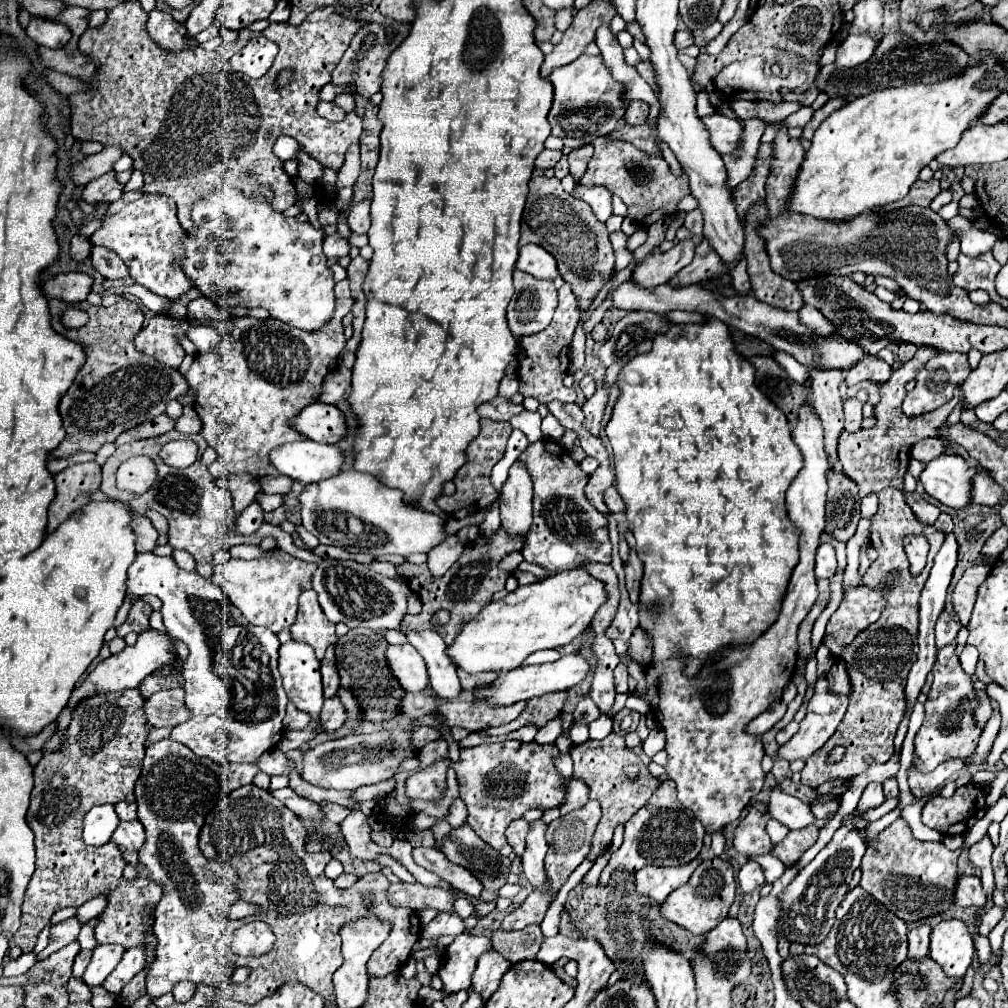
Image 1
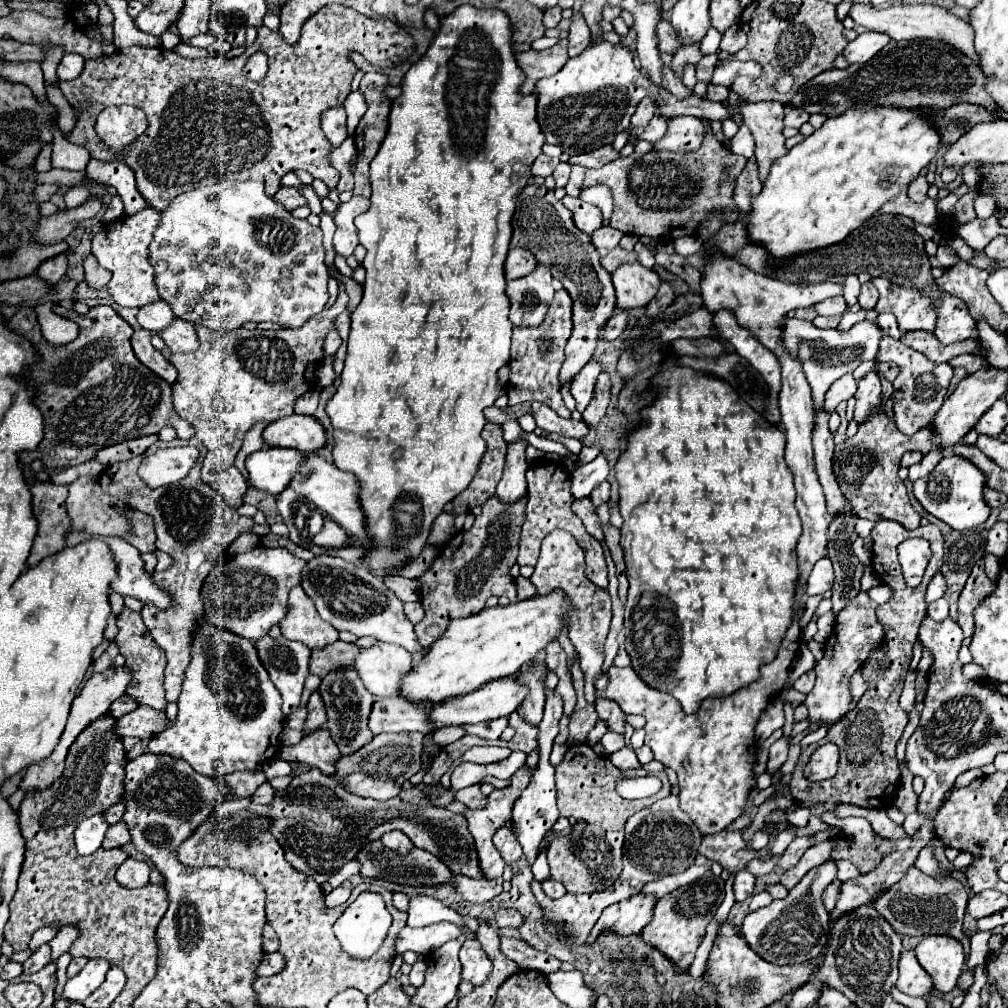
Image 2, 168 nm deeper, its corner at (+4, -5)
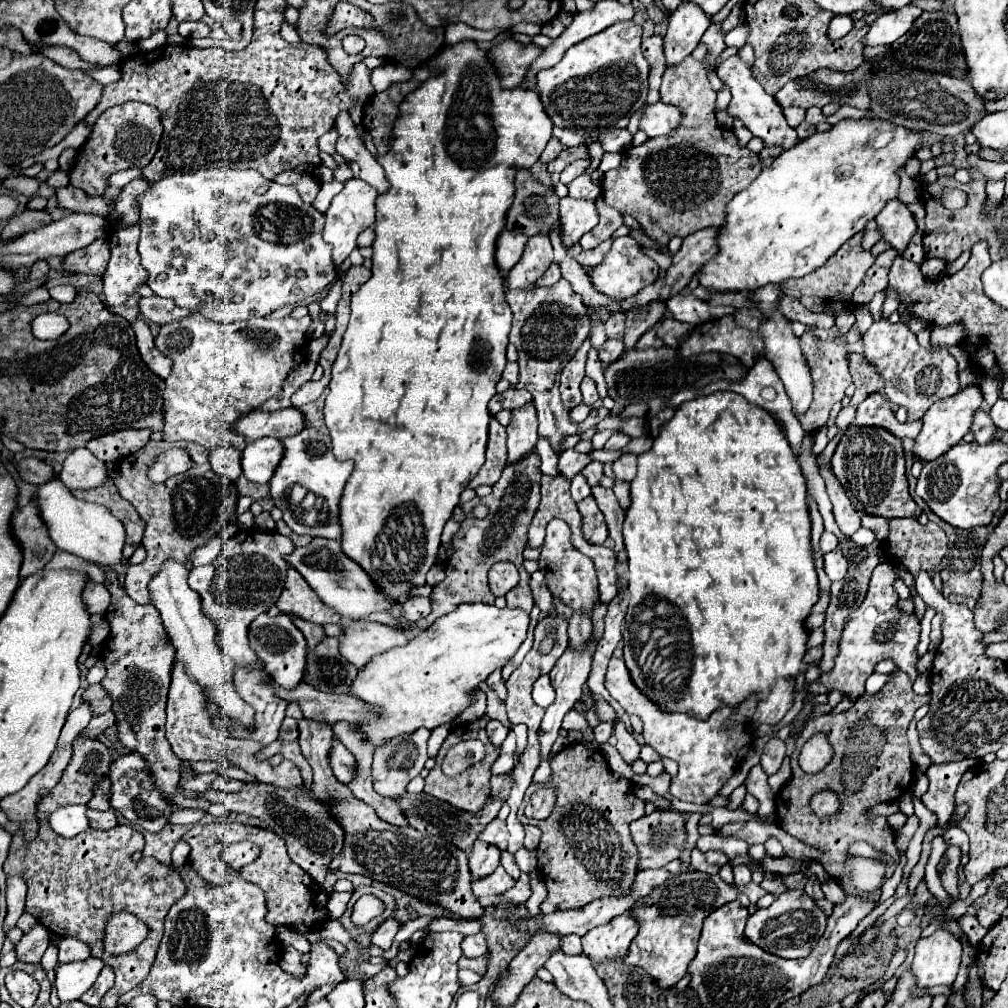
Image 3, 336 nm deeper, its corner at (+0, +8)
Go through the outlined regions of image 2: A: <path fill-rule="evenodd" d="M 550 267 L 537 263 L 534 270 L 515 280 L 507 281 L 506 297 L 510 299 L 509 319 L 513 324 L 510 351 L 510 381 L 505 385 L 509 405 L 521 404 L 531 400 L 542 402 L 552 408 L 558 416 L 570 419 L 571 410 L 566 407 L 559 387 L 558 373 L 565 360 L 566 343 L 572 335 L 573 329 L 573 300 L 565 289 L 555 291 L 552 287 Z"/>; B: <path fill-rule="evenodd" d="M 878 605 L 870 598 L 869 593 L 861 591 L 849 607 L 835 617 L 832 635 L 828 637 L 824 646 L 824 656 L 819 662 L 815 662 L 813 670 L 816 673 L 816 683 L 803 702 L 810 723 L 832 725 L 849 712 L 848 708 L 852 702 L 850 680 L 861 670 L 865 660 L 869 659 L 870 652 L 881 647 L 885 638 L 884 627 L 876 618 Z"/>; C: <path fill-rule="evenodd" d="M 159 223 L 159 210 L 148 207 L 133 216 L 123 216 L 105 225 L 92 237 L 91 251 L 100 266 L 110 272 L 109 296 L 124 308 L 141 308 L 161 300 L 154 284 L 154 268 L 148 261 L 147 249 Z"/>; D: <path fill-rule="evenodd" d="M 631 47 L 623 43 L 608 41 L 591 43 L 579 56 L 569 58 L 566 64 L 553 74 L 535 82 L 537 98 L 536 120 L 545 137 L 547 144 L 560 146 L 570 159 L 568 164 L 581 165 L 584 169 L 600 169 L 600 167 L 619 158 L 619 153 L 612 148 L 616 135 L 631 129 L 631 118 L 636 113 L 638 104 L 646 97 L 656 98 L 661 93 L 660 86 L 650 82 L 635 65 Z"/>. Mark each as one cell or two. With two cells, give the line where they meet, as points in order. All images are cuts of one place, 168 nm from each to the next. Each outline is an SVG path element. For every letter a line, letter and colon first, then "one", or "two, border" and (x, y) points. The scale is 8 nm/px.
A: two, border (555, 291), (540, 323), (533, 326), (513, 327)
B: one
C: one
D: two, border (610, 145), (601, 145), (591, 151), (570, 156)

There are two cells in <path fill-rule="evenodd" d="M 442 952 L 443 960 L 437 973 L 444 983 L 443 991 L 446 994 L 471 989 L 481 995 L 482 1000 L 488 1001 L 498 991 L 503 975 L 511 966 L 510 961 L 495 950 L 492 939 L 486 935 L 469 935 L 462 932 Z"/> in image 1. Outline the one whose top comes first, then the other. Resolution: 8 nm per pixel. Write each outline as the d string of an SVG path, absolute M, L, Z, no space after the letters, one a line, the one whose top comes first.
M464 932L457 935L454 942L442 951L443 960L437 973L444 983L443 991L452 994L462 989L469 990L478 958L492 953L493 950L493 941L486 935L469 935Z
M496 950L481 955L481 958L478 958L476 971L473 973L470 989L481 995L482 1000L488 1001L498 991L501 979L510 966L510 961Z

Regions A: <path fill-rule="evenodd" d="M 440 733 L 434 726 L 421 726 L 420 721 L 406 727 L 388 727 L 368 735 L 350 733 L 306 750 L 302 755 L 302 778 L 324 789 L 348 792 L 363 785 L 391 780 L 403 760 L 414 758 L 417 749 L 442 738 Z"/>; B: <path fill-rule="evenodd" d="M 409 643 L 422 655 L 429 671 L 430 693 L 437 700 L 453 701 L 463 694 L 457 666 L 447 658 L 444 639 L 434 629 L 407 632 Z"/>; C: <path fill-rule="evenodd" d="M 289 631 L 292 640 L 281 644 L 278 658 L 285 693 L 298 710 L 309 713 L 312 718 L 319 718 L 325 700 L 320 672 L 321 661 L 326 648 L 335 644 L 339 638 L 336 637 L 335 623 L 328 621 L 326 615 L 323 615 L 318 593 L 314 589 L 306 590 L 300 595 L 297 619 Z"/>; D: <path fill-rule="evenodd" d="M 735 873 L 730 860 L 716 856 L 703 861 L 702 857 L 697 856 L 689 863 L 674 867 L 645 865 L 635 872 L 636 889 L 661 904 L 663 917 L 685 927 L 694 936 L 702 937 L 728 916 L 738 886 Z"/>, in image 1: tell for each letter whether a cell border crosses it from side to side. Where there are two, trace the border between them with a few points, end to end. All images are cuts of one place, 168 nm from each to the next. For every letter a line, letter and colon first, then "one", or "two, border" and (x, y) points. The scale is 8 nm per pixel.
A: two, border (419, 725), (410, 732), (409, 741), (416, 750)
B: one
C: two, border (292, 640), (306, 643), (314, 651), (316, 658), (320, 662)
D: two, border (702, 860), (691, 873), (688, 880), (678, 886), (660, 903)

